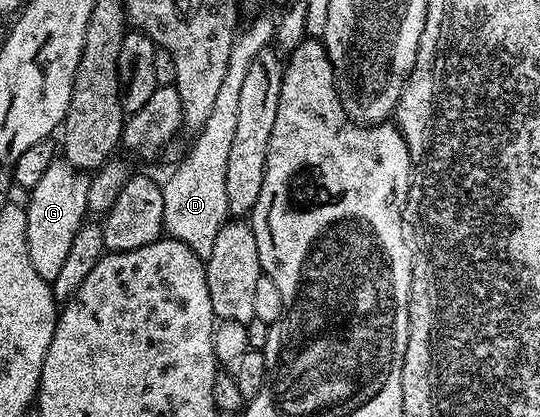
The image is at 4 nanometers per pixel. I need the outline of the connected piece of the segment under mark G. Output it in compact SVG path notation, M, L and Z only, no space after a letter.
M56 160L29 191L27 212L27 243L29 244L29 264L37 271L41 280L52 282L65 265L65 255L73 248L73 236L77 236L80 226L88 215L89 177L65 160Z

